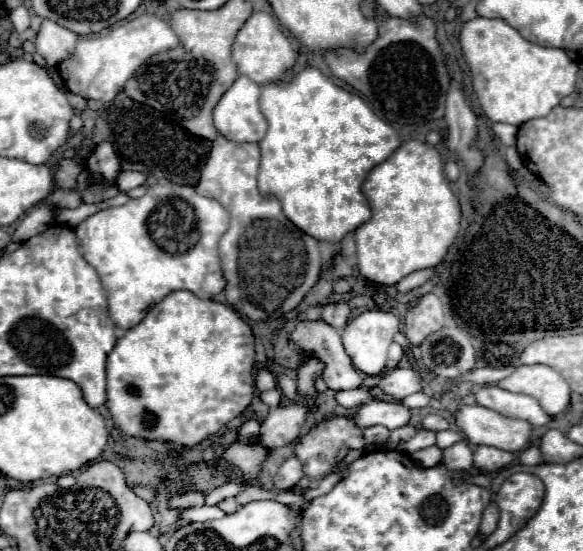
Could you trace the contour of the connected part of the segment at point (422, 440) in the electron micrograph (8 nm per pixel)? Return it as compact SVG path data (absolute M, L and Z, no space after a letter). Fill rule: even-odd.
M419 429L417 435L411 441L403 443L399 449L411 453L411 451L419 451L419 449L425 449L425 447L431 447L431 445L435 445L435 433L427 431L427 429Z

